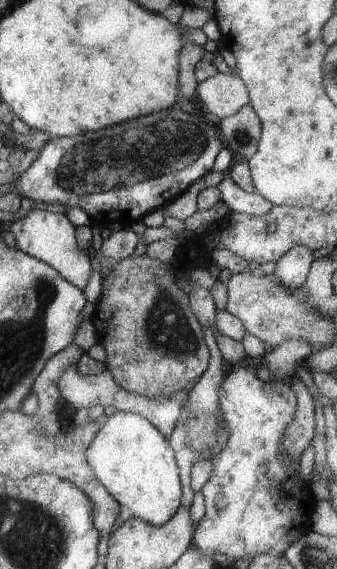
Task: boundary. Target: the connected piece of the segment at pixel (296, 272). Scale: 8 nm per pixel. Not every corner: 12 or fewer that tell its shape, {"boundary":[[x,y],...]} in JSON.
{"boundary":[[293,246],[277,260],[277,282],[299,290],[319,254]]}

